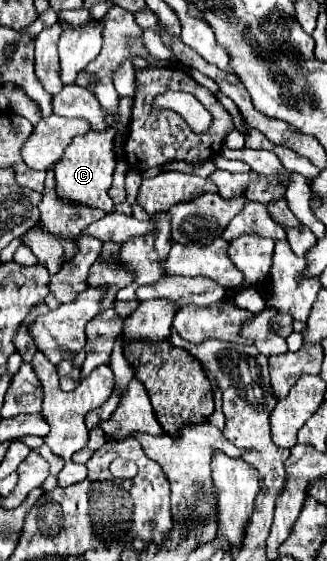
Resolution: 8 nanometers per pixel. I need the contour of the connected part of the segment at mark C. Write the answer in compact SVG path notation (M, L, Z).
M105 129L101 133L89 131L85 135L79 135L73 139L73 143L65 149L63 157L55 165L55 193L59 199L65 199L73 205L87 205L95 209L103 209L105 213L113 213L115 205L111 203L111 197L107 195L111 187L111 175L115 169L115 155L113 155L113 129Z

